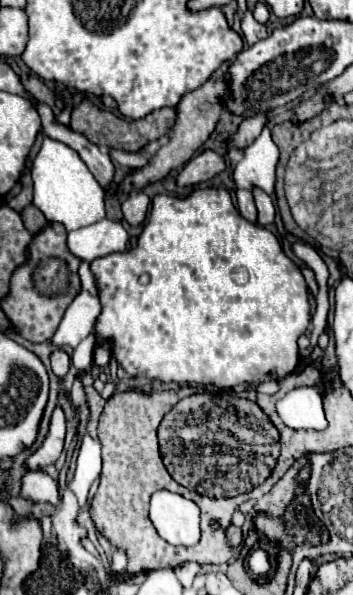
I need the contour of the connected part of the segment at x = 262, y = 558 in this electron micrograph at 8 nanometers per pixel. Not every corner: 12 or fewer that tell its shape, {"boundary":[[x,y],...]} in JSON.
{"boundary":[[264,544],[256,546],[248,558],[254,576],[268,578],[272,558]]}

